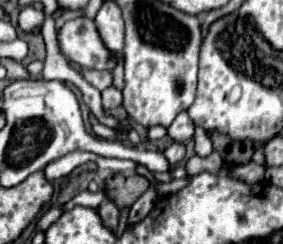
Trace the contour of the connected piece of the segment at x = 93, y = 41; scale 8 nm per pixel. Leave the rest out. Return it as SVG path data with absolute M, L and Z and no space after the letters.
M75 18L65 22L57 38L61 52L81 68L111 72L117 66L113 52L103 44L91 18Z

